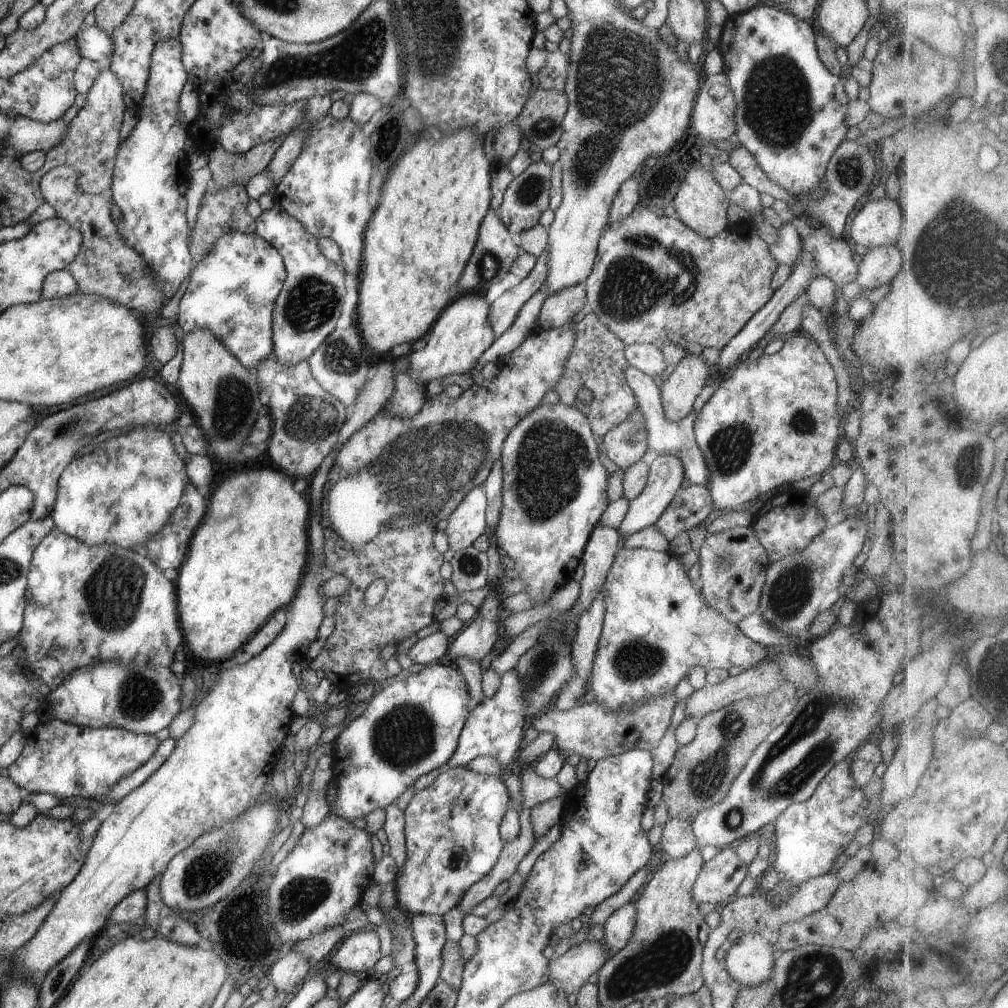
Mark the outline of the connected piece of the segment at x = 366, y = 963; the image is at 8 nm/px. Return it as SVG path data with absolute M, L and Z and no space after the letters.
M374 930L355 931L342 940L340 948L330 956L330 964L334 964L342 972L366 972L374 968L374 964L382 958L380 940Z

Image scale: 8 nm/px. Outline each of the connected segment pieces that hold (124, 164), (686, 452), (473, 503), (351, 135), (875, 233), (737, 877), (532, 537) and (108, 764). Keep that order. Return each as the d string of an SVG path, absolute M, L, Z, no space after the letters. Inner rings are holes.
M167 38L156 43L151 54L149 79L143 96L144 106L137 118L138 123L117 148L113 181L109 188L116 206L122 211L122 222L116 223L117 231L128 246L143 254L149 264L149 269L157 274L157 279L161 282L167 296L165 305L195 265L188 245L190 226L186 221L187 141L190 140L187 130L189 126L185 127L181 123L178 106L179 96L185 82L188 81L182 56L182 45L177 38Z
M629 366L625 370L625 379L637 398L638 407L640 407L643 412L643 417L647 426L648 450L652 450L658 455L664 453L674 453L678 455L685 468L686 483L707 486L709 472L704 455L694 436L693 422L697 415L696 411L691 410L690 414L681 421L670 421L663 409L661 390L658 388L659 385L654 383L652 376L648 376L641 370Z
M482 485L475 486L464 497L464 500L456 507L456 510L447 518L448 527L446 536L448 536L449 549L459 551L473 546L473 542L486 530L485 512L487 509L487 494Z
M329 112L315 122L301 146L298 158L276 186L278 203L289 215L296 217L312 236L317 239L328 237L341 248L342 265L347 272L359 273L361 269L363 234L372 216L369 185L373 174L370 138L349 116L338 120Z
M883 196L879 200L870 199L850 222L850 238L864 248L873 249L877 246L891 245L897 242L903 229L903 212L900 210L898 200Z
M732 847L719 850L711 861L703 864L692 887L692 898L698 904L720 904L736 893L736 889L748 875L748 867Z
M559 401L557 404L540 404L530 414L524 415L524 418L516 423L516 426L512 428L503 442L500 458L503 464L503 505L498 526L495 528L495 537L498 548L506 550L506 554L516 560L512 572L519 572L519 579L527 584L525 592L530 594L534 605L548 605L549 598L555 593L555 590L565 586L573 579L574 571L581 560L581 554L585 551L585 544L590 538L590 533L594 530L602 513L609 505L607 499L607 478L609 475L599 458L600 444L596 440L598 440L598 437L596 438L596 435L592 432L588 417L574 405L568 406Z
M58 719L47 723L39 722L36 733L25 735L24 739L26 742L24 750L17 760L7 767L7 774L26 793L48 793L64 802L74 796L97 801L104 799L119 780L146 764L161 743L156 735L133 733L116 727L93 729L68 724Z

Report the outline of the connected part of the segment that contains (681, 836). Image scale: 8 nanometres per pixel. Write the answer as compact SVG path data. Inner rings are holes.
M669 819L666 822L659 844L661 850L672 859L683 859L698 846L691 823L682 819Z

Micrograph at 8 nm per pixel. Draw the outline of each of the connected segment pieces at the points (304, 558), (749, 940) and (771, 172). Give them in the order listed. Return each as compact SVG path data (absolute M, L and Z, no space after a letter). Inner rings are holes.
M274 466L268 468L258 467L254 468L254 470L248 468L247 472L240 472L240 474L230 476L230 478L224 480L224 482L212 492L212 495L210 495L208 510L200 526L198 526L191 538L186 556L182 561L175 582L177 609L184 638L186 638L184 644L188 646L188 650L190 650L196 658L200 658L200 660L204 660L204 662L222 662L224 658L230 658L238 646L242 646L261 626L264 626L266 622L268 622L271 614L274 614L278 609L288 608L294 600L311 557L308 536L308 518L310 518L308 494L296 492L294 489L295 481L294 478Z
M758 933L740 934L722 962L725 975L746 987L770 981L776 958L772 942Z
M762 1L760 4L742 14L736 14L734 16L729 15L722 25L720 42L717 46L719 52L723 56L724 73L726 73L728 77L729 85L736 99L735 138L738 138L739 144L754 155L757 164L772 182L775 182L781 189L787 190L796 198L800 198L801 195L812 192L819 186L825 177L827 164L830 162L836 149L842 144L842 141L845 140L846 131L848 130L846 116L849 98L844 91L845 77L833 75L826 66L824 66L817 51L815 43L816 35L817 32L815 28L812 28L808 22L797 19L793 14L785 13L783 10L774 6L774 4Z

